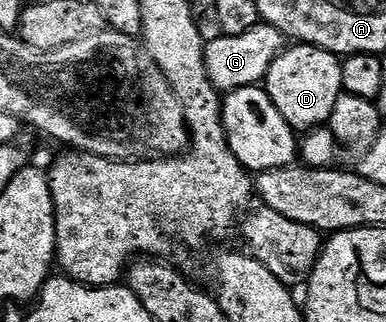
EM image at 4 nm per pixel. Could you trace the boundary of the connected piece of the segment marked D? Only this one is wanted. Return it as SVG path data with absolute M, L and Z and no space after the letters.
M293 45L281 52L266 73L263 86L275 109L298 133L308 133L326 126L335 109L335 101L343 94L341 59L312 45Z

